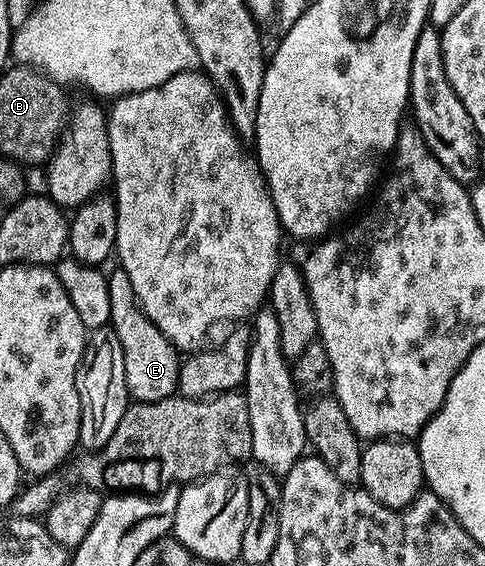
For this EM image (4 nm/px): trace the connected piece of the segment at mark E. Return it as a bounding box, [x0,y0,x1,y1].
[107,267,181,403]

